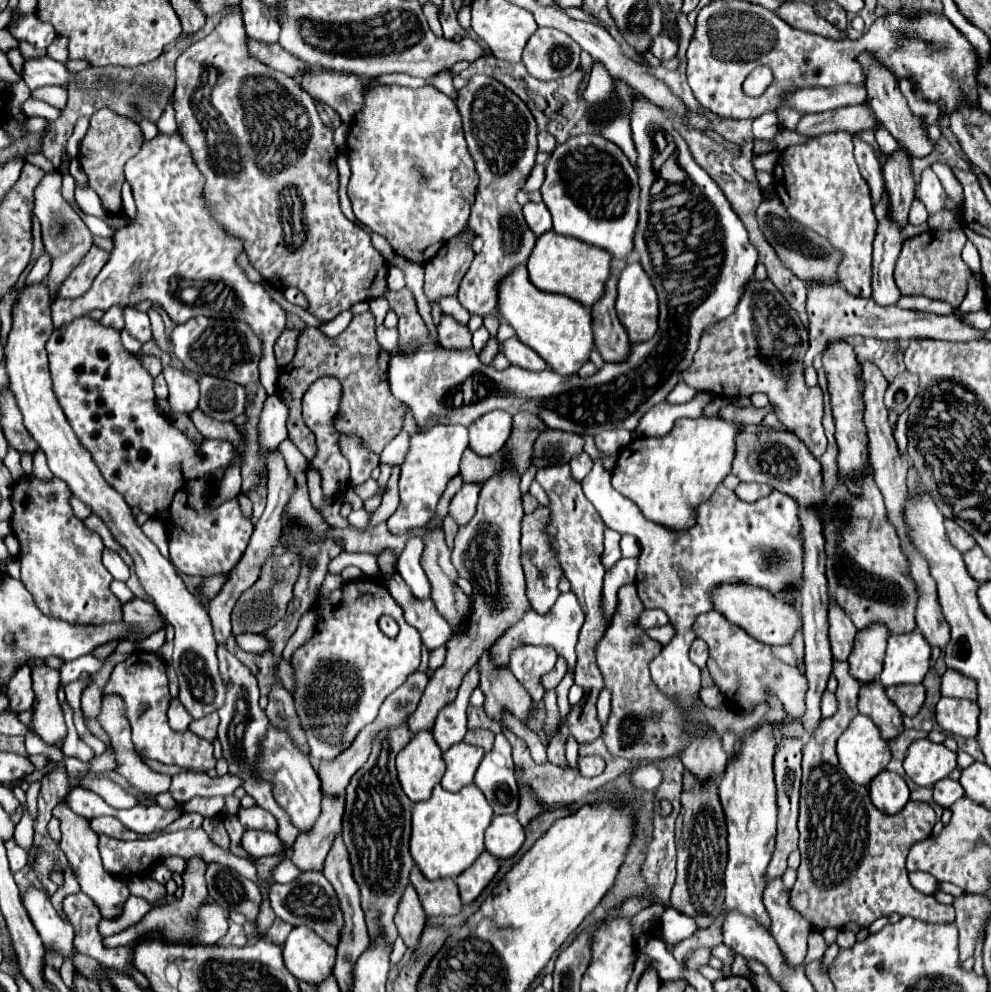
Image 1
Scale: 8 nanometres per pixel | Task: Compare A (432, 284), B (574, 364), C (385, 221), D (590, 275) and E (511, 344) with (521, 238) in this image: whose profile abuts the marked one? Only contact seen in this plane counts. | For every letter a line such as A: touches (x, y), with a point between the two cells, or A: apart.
A: touches (464, 273)
B: touches (503, 281)
C: touches (472, 160)
D: touches (532, 250)
E: apart

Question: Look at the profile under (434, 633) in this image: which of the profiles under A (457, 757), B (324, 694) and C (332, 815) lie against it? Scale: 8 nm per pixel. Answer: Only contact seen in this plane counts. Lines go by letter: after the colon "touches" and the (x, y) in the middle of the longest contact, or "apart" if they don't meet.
A: apart
B: touches (400, 608)
C: apart

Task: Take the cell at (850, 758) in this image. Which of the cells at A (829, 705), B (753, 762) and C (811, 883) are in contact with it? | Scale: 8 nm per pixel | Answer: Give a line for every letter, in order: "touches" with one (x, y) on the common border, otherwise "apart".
A: apart
B: apart
C: touches (838, 759)

